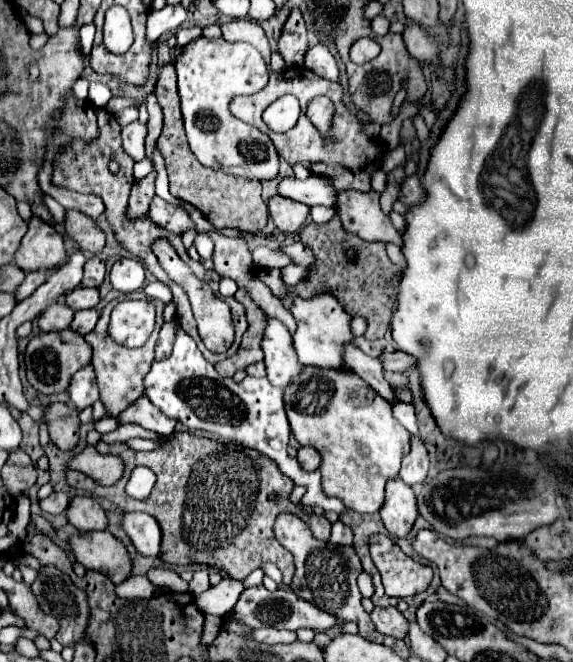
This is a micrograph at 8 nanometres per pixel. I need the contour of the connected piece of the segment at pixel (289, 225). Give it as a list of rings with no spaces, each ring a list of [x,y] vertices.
[[[275,194],[267,200],[267,208],[269,208],[269,216],[275,222],[275,226],[285,234],[301,230],[301,226],[305,224],[305,218],[309,214],[309,206],[299,204],[295,200],[279,196],[279,194]]]

